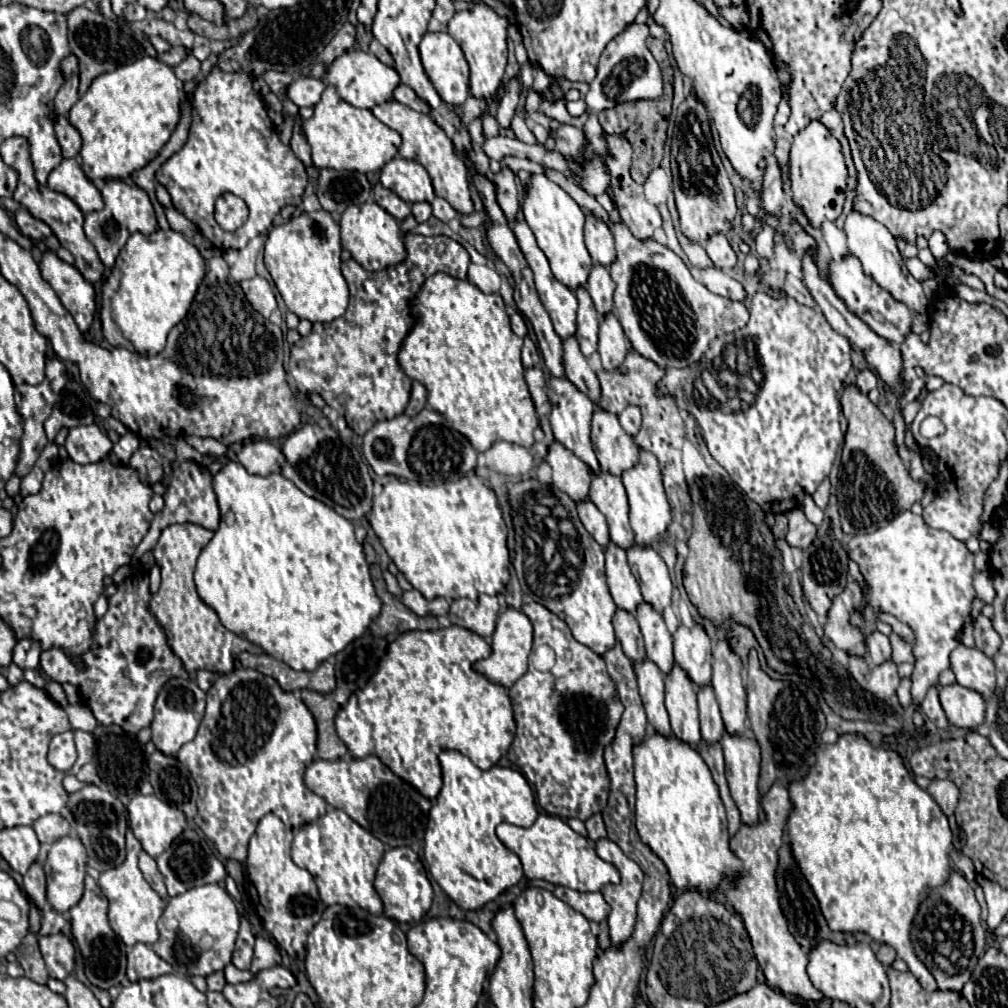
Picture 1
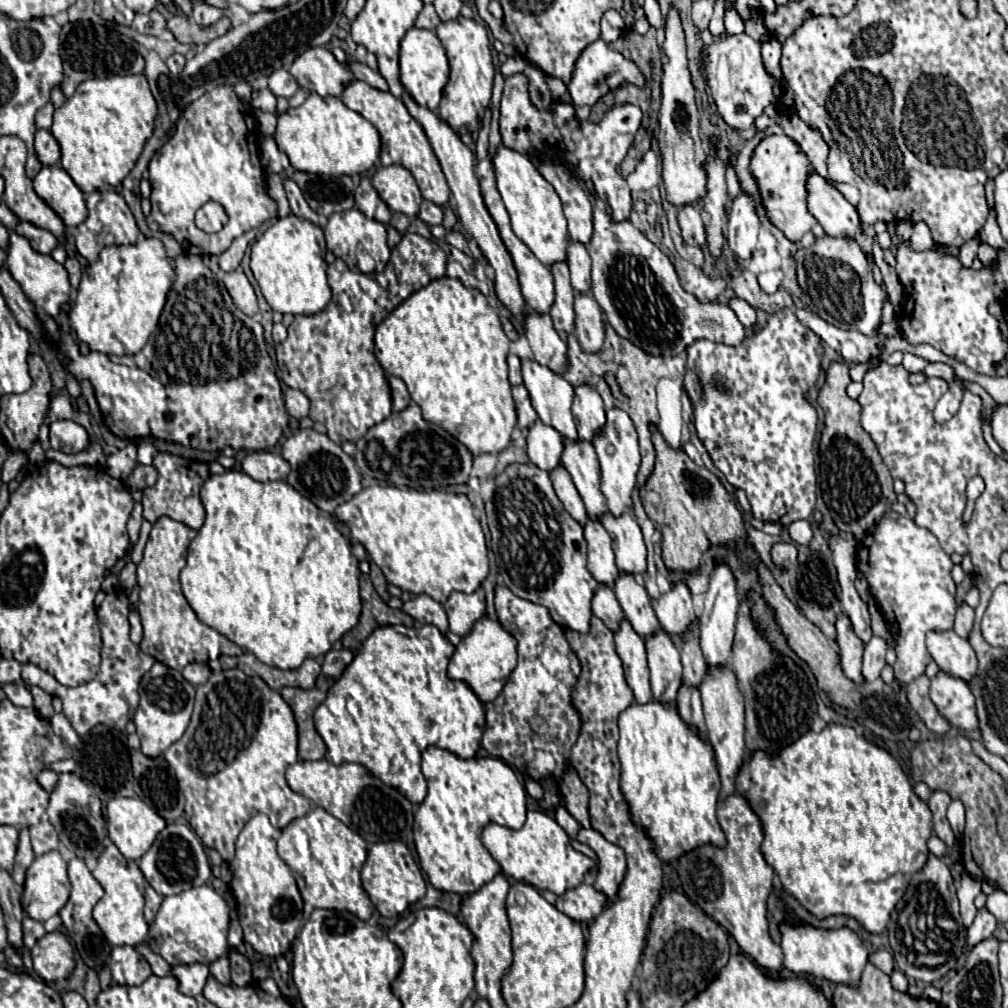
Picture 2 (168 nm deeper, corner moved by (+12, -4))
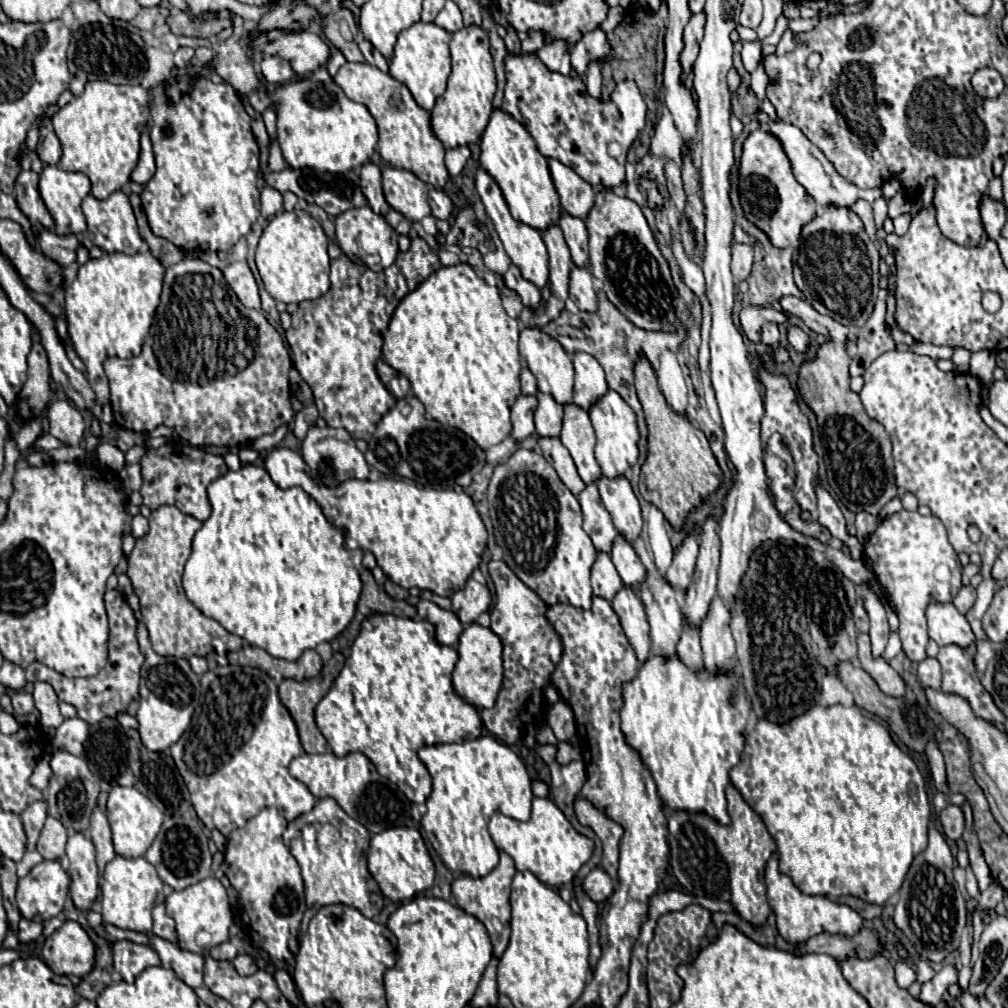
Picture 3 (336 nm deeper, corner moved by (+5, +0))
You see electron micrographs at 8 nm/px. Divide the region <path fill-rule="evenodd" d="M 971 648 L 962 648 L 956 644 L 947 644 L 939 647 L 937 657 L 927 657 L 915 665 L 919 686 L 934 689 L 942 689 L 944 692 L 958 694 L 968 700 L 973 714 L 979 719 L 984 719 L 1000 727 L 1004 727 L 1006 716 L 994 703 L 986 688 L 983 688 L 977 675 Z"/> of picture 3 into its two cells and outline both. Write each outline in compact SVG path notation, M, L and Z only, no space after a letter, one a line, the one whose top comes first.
M956 644L939 647L937 659L941 666L941 689L966 698L979 719L1004 727L1006 716L983 688L970 650Z
M927 657L915 665L919 686L941 689L941 666L937 657Z

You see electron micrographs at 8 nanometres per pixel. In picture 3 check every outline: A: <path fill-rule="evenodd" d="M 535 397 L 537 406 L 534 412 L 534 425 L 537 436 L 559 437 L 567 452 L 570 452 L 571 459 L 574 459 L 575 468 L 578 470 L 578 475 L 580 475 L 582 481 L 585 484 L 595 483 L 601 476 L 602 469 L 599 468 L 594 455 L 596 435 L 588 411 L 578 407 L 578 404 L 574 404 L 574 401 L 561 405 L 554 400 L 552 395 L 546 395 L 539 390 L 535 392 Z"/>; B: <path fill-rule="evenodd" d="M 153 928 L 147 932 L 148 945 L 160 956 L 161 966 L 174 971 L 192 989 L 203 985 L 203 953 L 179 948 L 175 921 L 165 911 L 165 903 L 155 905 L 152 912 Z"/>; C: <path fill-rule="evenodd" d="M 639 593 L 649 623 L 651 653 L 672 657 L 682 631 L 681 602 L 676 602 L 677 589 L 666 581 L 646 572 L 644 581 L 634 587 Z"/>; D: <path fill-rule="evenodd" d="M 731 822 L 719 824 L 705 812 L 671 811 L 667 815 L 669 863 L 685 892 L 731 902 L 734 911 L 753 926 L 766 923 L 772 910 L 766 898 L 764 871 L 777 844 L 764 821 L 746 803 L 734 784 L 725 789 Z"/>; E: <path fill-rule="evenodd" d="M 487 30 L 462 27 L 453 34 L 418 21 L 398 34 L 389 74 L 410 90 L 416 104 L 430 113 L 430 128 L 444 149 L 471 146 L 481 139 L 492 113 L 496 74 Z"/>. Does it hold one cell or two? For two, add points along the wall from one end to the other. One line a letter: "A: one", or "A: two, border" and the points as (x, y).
A: two, border (563, 405), (561, 421), (559, 436)
B: two, border (152, 931), (155, 935), (164, 937), (176, 944)
C: one
D: one
E: two, border (451, 34), (448, 44), (450, 73), (446, 80), (445, 90), (436, 99), (431, 111)

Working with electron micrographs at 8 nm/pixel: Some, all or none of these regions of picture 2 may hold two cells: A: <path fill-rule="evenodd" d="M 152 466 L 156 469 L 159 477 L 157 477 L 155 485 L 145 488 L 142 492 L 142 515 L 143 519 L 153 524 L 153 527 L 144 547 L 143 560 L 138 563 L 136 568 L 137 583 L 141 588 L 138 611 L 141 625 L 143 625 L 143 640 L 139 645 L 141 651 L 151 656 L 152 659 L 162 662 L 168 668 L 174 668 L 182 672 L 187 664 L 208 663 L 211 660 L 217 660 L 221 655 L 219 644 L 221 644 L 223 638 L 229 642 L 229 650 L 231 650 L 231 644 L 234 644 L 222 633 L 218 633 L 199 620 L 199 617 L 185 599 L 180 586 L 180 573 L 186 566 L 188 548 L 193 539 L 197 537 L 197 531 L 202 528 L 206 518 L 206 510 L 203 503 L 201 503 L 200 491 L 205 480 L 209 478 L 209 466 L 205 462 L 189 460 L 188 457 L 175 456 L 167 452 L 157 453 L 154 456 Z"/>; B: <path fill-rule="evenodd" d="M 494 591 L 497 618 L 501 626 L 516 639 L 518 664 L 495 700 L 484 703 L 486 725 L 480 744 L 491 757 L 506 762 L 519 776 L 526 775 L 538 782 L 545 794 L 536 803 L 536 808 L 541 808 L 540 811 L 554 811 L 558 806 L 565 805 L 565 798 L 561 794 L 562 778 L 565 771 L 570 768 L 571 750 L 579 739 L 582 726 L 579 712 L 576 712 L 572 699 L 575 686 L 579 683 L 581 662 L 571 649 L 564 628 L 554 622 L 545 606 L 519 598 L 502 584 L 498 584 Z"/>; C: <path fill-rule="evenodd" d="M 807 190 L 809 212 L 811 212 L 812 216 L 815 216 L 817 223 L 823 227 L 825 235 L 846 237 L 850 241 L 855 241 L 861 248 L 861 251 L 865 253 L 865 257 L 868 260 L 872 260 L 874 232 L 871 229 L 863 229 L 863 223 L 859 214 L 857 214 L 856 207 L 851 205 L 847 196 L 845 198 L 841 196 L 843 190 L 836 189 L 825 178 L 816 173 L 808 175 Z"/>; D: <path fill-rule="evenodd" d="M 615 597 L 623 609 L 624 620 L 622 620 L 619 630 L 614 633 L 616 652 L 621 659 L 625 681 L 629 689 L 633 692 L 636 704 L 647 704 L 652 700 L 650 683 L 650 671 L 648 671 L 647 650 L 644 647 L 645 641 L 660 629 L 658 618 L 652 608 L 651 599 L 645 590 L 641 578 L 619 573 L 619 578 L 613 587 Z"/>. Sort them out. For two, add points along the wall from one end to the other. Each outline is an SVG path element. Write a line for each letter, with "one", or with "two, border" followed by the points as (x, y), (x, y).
A: two, border (154, 524), (162, 515), (166, 515), (181, 521), (196, 531)
B: one
C: one
D: two, border (624, 619), (634, 630), (644, 641)

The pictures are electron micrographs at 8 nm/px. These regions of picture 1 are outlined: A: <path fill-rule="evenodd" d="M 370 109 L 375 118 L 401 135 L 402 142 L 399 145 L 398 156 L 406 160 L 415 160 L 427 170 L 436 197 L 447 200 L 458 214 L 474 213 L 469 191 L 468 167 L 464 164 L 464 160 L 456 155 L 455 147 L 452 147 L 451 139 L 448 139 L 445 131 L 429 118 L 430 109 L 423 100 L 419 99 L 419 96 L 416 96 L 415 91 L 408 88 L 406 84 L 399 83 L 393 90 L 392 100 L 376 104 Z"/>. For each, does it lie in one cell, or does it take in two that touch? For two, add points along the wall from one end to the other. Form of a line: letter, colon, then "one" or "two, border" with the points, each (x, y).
A: two, border (392, 99), (396, 99), (417, 111), (427, 114)

